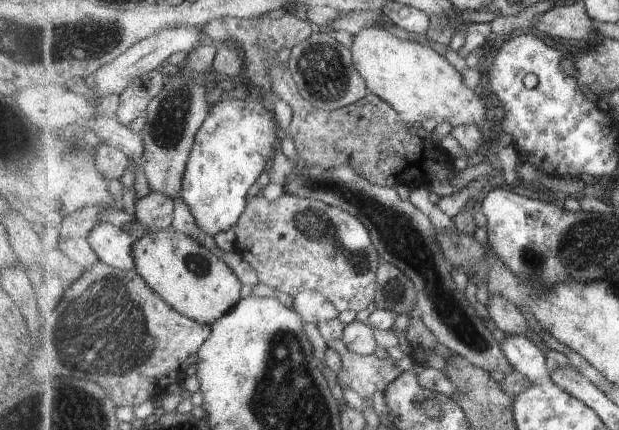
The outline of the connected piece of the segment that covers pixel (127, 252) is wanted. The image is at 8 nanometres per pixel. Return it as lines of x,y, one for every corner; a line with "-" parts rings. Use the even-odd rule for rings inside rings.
102,221
88,236
87,241
99,258
120,270
135,268
134,238
122,227

